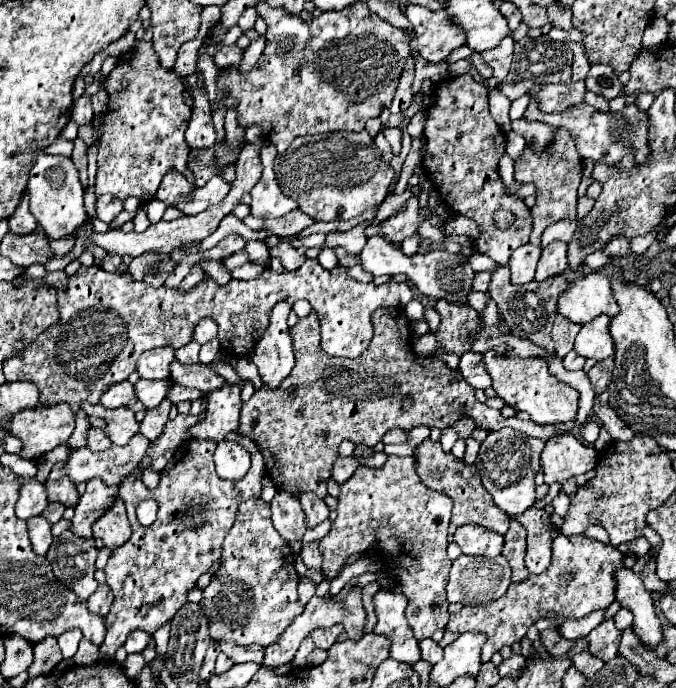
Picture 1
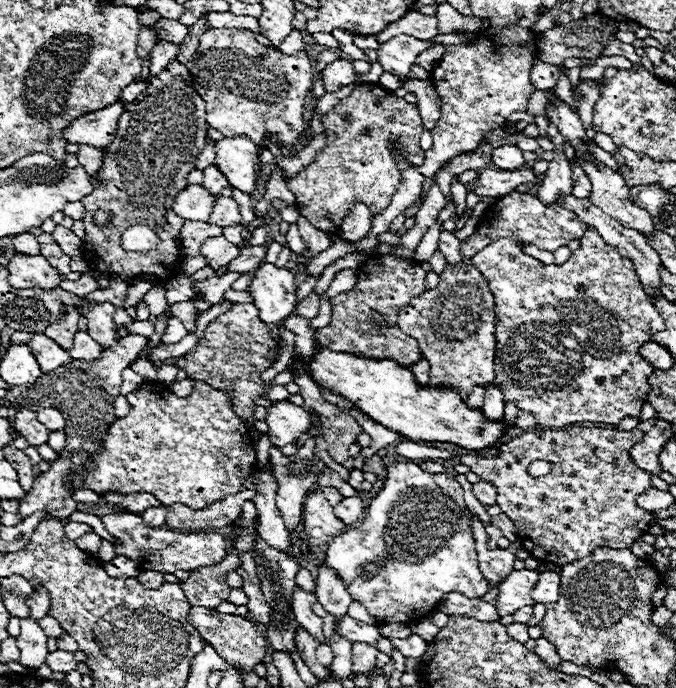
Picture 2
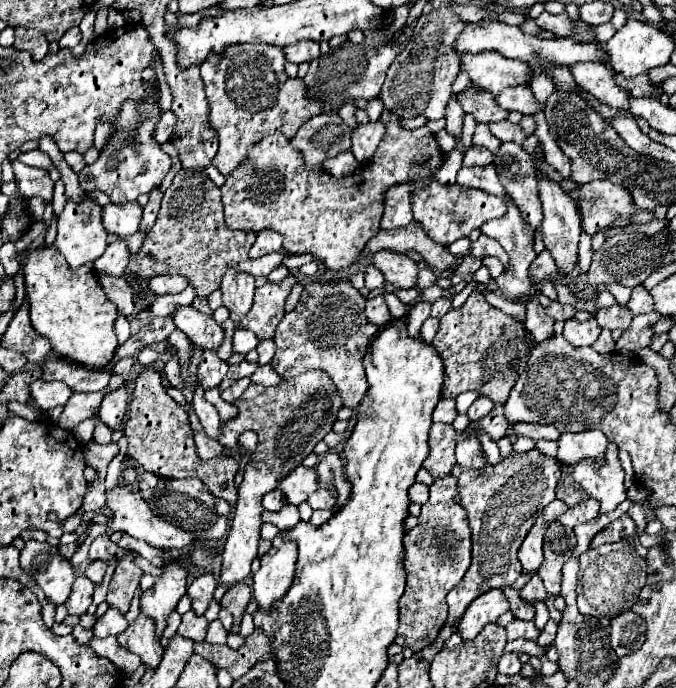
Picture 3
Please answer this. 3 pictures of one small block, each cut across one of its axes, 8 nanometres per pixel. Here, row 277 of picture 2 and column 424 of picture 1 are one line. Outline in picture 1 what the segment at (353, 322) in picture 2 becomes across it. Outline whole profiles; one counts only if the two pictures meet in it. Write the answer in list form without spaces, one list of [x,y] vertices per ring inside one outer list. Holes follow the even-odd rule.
[[[378,308],[372,314],[374,324],[374,338],[370,346],[360,354],[356,360],[350,358],[334,358],[328,356],[320,348],[320,326],[316,312],[310,312],[308,316],[300,318],[296,326],[290,328],[292,348],[296,354],[296,366],[284,382],[276,390],[262,386],[254,392],[254,396],[244,402],[240,410],[240,426],[238,432],[252,438],[264,456],[266,474],[274,482],[278,490],[286,490],[292,496],[300,496],[304,492],[312,492],[318,498],[326,498],[326,480],[330,478],[332,462],[338,456],[338,446],[342,440],[350,440],[354,444],[378,444],[382,440],[382,434],[386,434],[392,428],[412,430],[414,426],[428,426],[428,428],[448,428],[458,418],[470,416],[478,428],[484,430],[500,430],[504,426],[512,426],[528,436],[536,436],[540,440],[546,440],[558,432],[568,432],[574,428],[574,422],[566,424],[550,424],[550,426],[538,426],[532,420],[520,420],[520,418],[504,418],[500,410],[492,410],[486,404],[480,404],[474,398],[474,388],[468,386],[468,382],[462,378],[458,370],[446,368],[446,364],[436,358],[428,356],[422,358],[412,352],[410,348],[410,322],[402,308]],[[412,396],[414,404],[408,412],[400,410],[402,398]]]

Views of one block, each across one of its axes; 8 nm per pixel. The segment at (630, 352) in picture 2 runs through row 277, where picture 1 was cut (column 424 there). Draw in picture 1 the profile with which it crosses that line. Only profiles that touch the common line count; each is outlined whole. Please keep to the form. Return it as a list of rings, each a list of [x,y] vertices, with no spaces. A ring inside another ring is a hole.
[[[388,456],[386,468],[380,470],[360,466],[352,478],[340,486],[336,512],[338,518],[332,522],[330,532],[320,540],[324,576],[336,578],[340,566],[352,552],[370,550],[380,556],[384,568],[392,570],[392,578],[402,586],[402,594],[408,598],[406,618],[416,640],[446,628],[446,582],[450,572],[446,538],[452,500],[446,494],[428,490],[428,486],[420,482],[420,476],[416,474],[416,456]]]

